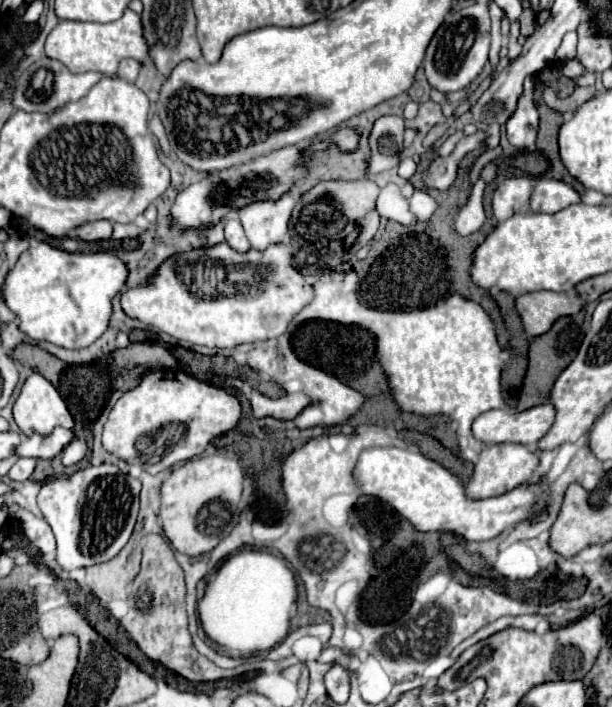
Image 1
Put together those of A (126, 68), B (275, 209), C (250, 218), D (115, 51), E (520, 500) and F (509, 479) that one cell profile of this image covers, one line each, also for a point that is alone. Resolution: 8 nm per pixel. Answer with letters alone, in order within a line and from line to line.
A
B C
D
E
F

